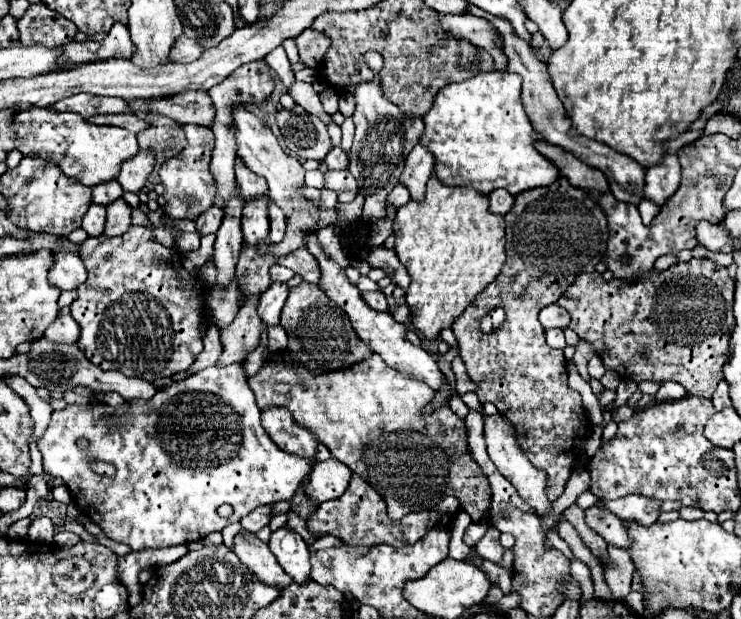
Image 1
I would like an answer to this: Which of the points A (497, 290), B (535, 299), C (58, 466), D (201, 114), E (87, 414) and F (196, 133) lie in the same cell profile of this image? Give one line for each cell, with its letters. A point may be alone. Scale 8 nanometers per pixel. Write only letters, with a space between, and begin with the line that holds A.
A B
C E
D
F

